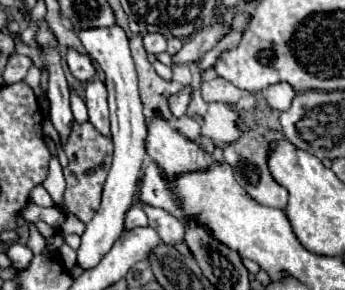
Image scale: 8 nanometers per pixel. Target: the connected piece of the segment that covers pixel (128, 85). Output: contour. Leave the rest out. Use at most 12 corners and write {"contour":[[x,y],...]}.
{"contour":[[78,31],[106,73],[114,161],[82,233],[94,269],[124,231],[146,159],[144,113],[128,37]]}

